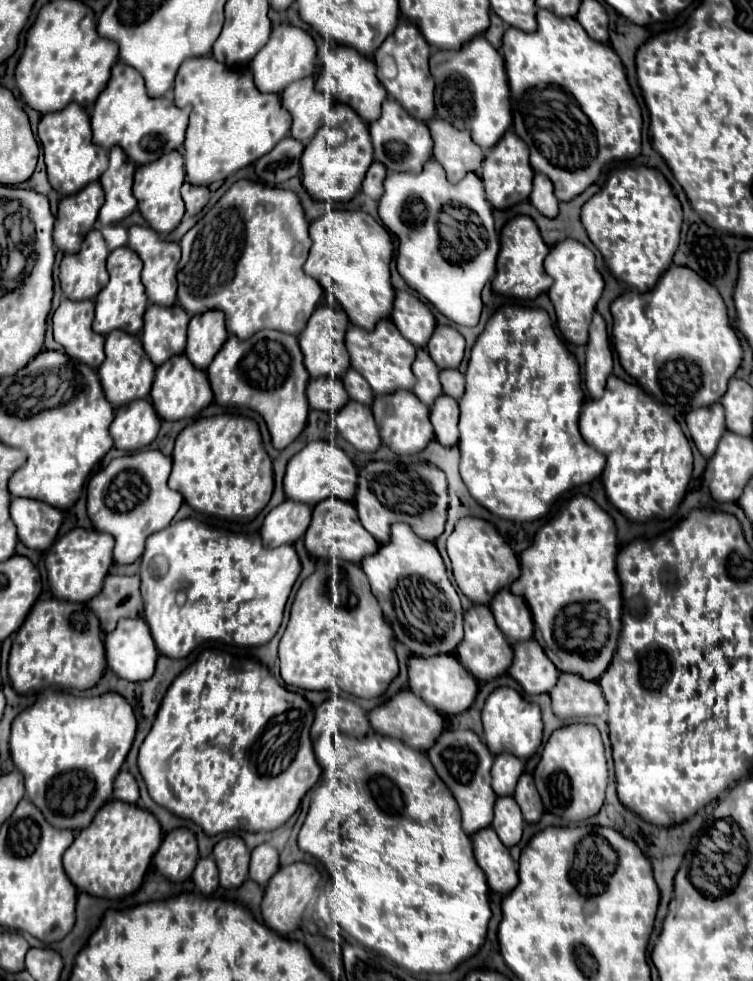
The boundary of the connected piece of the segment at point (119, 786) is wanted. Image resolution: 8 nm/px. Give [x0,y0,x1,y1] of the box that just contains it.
[114,769,140,803]

